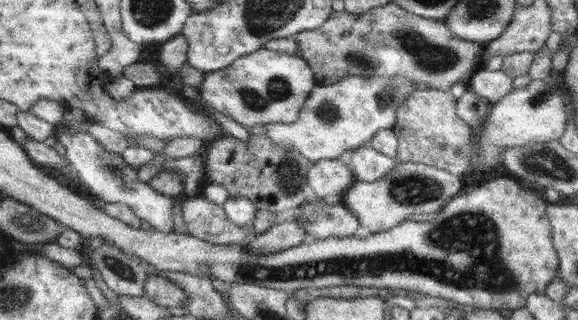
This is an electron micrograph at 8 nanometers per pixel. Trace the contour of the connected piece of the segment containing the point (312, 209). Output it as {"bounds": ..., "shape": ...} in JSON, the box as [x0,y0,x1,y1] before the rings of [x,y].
{"bounds":[295,198,362,238],"shape":[[[317,198],[313,203],[299,207],[301,213],[295,220],[306,226],[307,232],[315,238],[354,237],[362,226],[345,206],[337,206],[334,198]]]}

